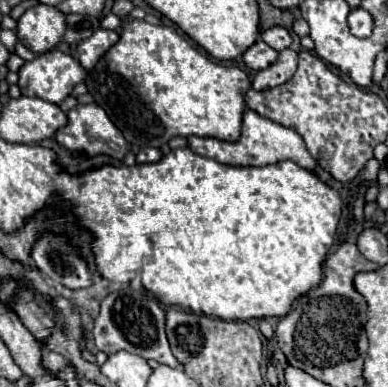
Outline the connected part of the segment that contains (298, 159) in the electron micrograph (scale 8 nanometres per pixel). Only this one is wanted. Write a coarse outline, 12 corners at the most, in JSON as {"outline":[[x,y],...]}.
{"outline":[[245,110],[241,138],[189,136],[199,156],[229,166],[291,160],[317,166],[295,130]]}

